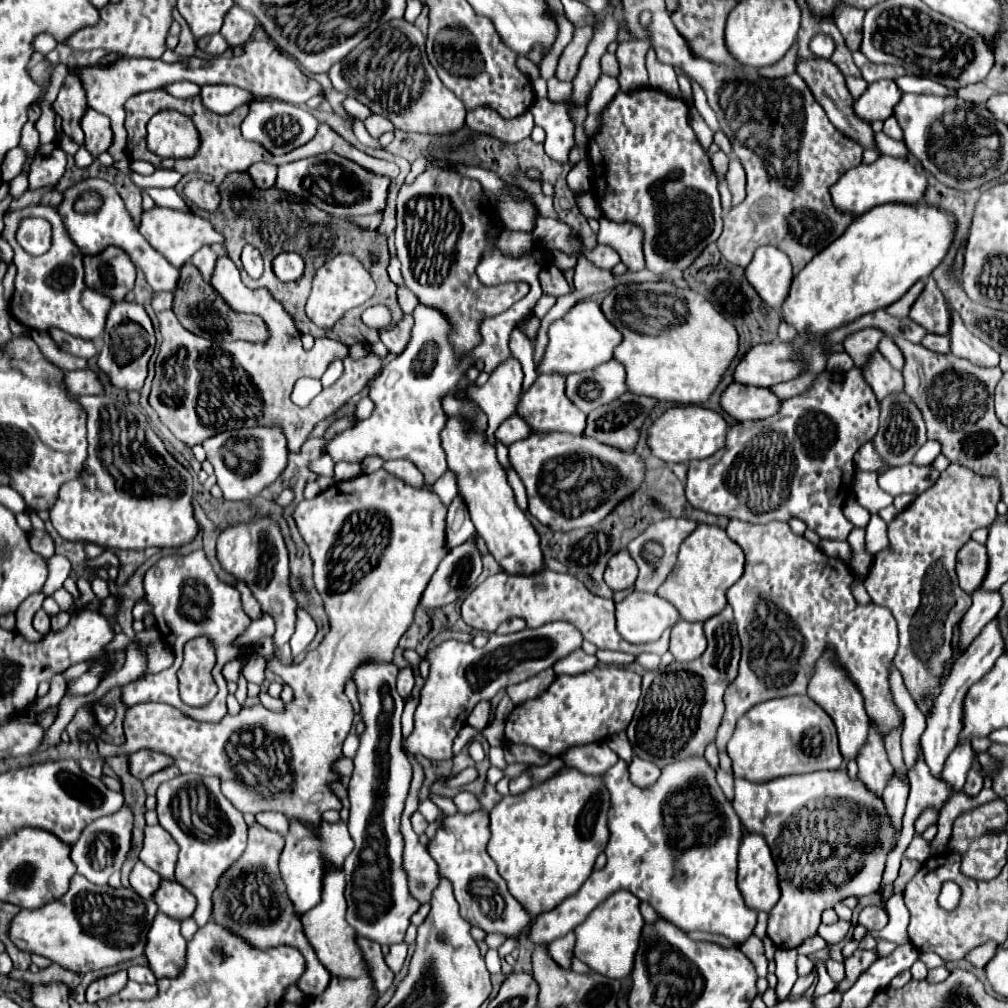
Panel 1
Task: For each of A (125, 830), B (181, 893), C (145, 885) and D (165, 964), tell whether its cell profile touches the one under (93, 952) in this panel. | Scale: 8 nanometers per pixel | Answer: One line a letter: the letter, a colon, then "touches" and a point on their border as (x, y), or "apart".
A: touches (90, 881)
B: touches (156, 904)
C: touches (139, 894)
D: touches (147, 932)

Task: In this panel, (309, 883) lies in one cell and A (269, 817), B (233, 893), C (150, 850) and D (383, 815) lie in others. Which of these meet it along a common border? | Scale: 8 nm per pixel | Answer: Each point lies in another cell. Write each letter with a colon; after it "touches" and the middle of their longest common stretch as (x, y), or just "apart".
A: touches (288, 826)
B: touches (283, 880)
C: apart
D: touches (353, 845)

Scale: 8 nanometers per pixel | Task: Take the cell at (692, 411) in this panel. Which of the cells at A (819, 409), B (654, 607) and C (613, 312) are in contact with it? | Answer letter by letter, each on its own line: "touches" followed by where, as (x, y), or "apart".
A: touches (714, 453)
B: apart
C: touches (690, 403)

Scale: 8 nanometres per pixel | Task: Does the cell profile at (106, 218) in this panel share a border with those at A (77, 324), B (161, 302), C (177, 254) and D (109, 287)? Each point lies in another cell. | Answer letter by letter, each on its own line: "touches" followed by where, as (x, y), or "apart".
A: touches (68, 233)
B: touches (163, 291)
C: touches (154, 248)
D: touches (114, 246)

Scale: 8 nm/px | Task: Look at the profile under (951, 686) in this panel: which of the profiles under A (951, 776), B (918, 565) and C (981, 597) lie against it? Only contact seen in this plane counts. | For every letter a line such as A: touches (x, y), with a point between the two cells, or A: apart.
A: touches (946, 759)
B: touches (936, 695)
C: touches (967, 648)

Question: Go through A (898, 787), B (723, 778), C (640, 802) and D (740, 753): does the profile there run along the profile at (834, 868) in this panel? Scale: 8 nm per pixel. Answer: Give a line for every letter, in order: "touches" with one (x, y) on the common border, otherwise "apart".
A: touches (887, 813)
B: touches (733, 789)
C: touches (738, 816)
D: touches (786, 775)

